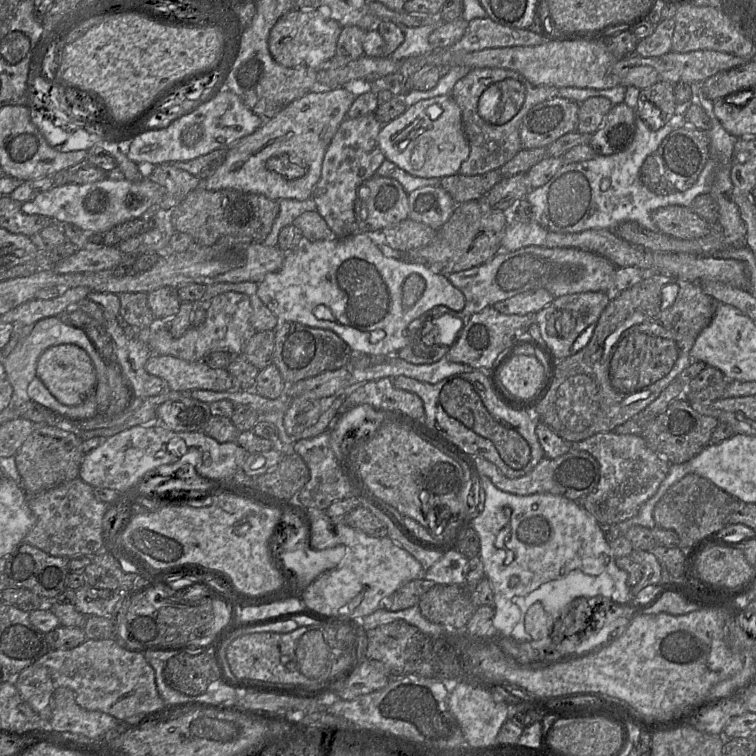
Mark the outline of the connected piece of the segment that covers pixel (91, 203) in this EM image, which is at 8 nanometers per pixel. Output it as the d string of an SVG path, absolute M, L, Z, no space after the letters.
M106 177L93 183L66 183L54 186L35 199L23 202L21 209L28 215L44 215L59 222L71 223L86 235L97 235L119 224L142 217L152 207L159 207L164 194L165 189L162 186L147 178L132 182L127 179L111 180Z

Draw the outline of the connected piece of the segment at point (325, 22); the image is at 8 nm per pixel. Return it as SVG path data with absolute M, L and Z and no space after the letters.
M322 1L321 8L316 10L291 9L281 16L270 30L269 52L272 58L284 67L305 65L315 69L334 57L341 30L342 26L326 14Z

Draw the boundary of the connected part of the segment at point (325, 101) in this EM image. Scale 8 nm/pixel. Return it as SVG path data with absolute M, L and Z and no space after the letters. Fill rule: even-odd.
M355 86L315 88L292 101L254 133L245 136L226 150L221 166L198 187L218 191L233 189L245 193L261 194L270 200L311 197L313 187L321 178L322 163L340 124L347 118L347 111L355 97L364 93ZM271 158L279 158L282 173L267 168Z

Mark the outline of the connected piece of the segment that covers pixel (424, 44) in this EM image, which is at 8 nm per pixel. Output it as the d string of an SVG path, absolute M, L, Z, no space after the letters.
M397 24L404 33L403 43L389 56L394 61L402 62L408 58L416 57L433 51L429 43L429 36L439 25L408 27Z

